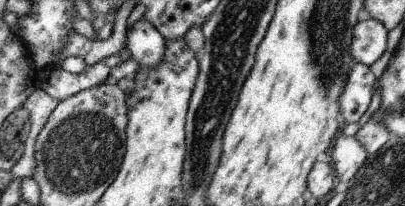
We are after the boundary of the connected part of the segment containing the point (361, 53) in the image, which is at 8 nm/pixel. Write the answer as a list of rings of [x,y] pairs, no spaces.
[[[374,18],[359,21],[353,27],[352,55],[356,63],[370,66],[386,49],[388,30]]]

